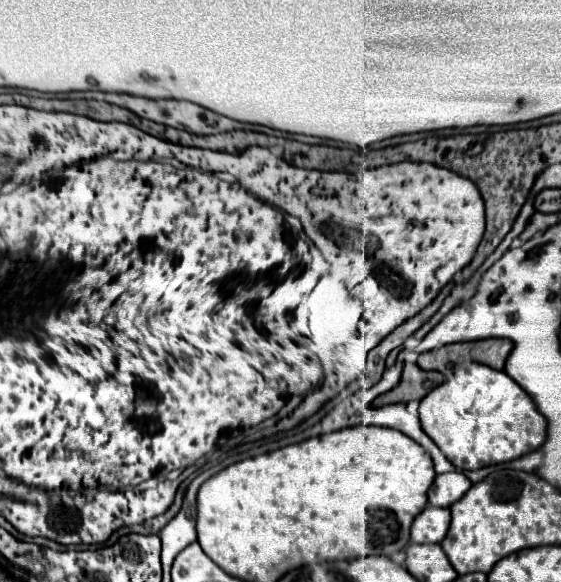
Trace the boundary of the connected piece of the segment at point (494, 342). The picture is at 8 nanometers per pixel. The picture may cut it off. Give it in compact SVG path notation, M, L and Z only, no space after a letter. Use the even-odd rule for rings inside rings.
M482 339L474 343L460 343L458 347L452 345L448 351L460 351L462 357L470 357L478 363L488 363L488 367L502 371L512 347L514 345L508 339Z

